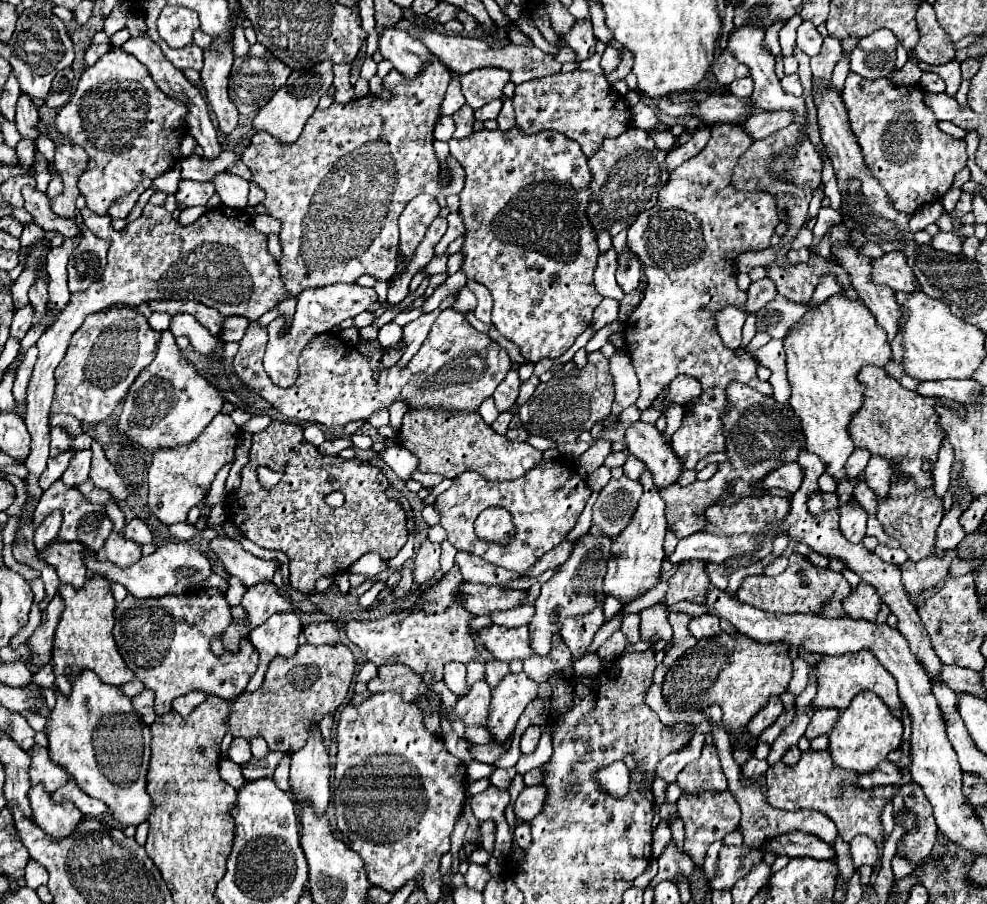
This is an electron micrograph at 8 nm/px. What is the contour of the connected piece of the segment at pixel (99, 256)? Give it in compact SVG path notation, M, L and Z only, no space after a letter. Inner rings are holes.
M76 209L76 221L83 233L81 241L77 243L75 251L69 257L69 293L77 293L81 289L87 289L97 277L101 277L101 269L105 269L105 257L109 243L93 235L83 223L79 209Z

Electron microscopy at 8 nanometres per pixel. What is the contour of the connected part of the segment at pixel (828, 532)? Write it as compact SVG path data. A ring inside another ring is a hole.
M801 449L801 457L799 457L799 465L805 469L805 479L803 479L803 485L799 487L799 491L793 495L793 501L791 501L791 509L789 509L789 515L785 515L783 521L777 521L773 523L773 531L777 535L781 533L787 533L789 539L795 539L795 541L801 541L805 545L809 545L813 551L817 551L819 555L823 557L833 557L833 559L839 559L845 563L847 569L851 569L853 573L857 573L865 583L873 585L879 593L879 597L883 599L883 603L891 609L891 613L897 617L899 625L897 625L897 631L909 641L909 647L911 651L915 653L915 657L923 663L927 675L937 675L937 669L941 669L941 661L937 661L937 655L933 653L933 647L929 645L929 637L925 633L925 627L917 615L917 609L909 603L909 597L907 597L907 591L901 583L901 571L895 567L895 565L889 565L885 561L881 561L875 553L867 551L863 545L853 545L849 543L843 533L841 533L841 527L839 527L839 517L841 517L841 511L839 507L837 509L829 509L821 515L811 515L809 509L807 509L807 499L809 496L817 491L820 491L818 486L818 479L825 473L827 465L813 453Z

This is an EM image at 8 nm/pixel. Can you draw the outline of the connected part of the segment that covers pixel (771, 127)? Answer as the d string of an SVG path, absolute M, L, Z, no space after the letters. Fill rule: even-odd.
M759 111L753 117L749 117L741 127L753 141L759 141L789 123L791 123L789 111Z

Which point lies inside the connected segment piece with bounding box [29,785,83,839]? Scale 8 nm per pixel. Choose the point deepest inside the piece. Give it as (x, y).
(57, 819)

